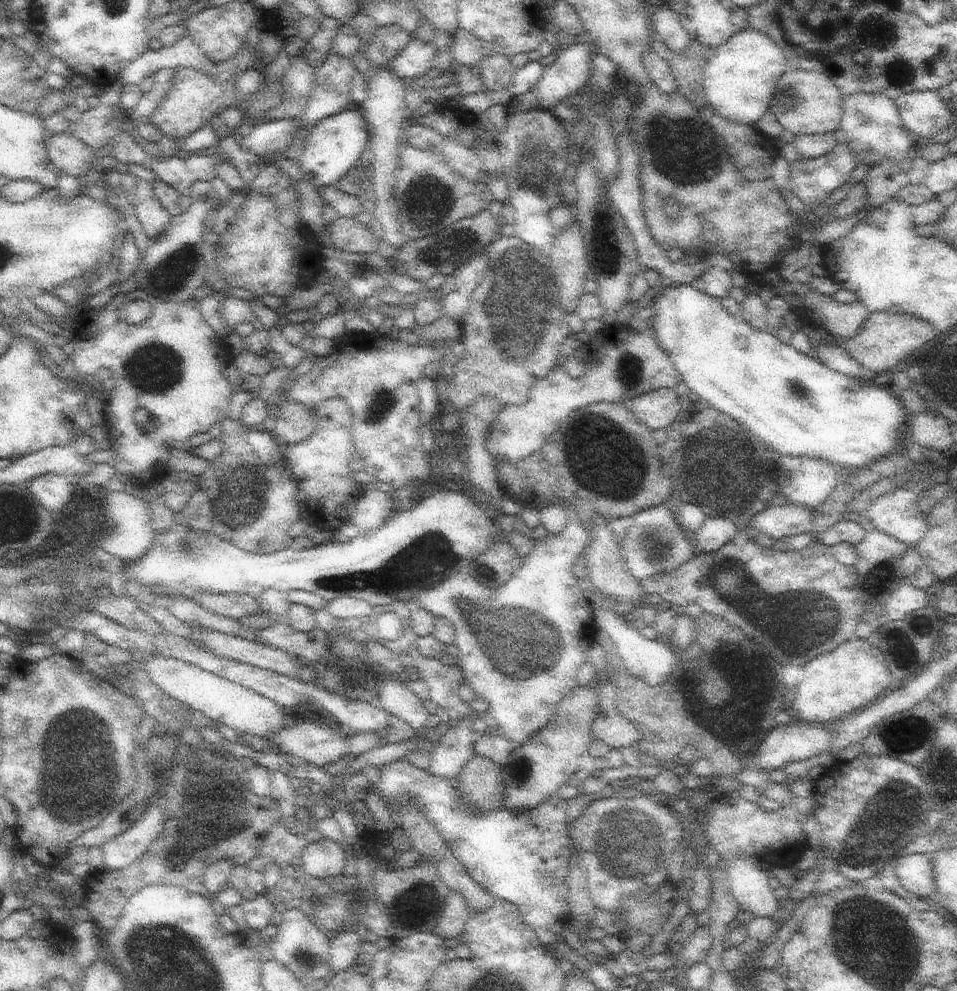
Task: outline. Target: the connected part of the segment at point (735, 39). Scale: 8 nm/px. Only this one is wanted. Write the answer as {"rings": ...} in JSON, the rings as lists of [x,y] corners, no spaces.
{"rings":[[[746,28],[717,46],[703,72],[703,88],[711,106],[732,122],[754,124],[771,107],[778,81],[788,71],[784,51],[765,32]]]}

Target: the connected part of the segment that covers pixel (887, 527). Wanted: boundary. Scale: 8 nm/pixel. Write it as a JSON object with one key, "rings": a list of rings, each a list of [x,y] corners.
{"rings":[[[904,487],[876,497],[866,512],[871,528],[915,547],[929,529],[919,500],[919,494]]]}

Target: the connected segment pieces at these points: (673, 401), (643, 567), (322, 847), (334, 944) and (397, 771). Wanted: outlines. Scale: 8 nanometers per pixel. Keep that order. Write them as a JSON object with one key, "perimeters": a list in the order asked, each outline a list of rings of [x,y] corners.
{"perimeters":[[[[661,388],[637,396],[629,402],[629,406],[636,418],[653,431],[668,428],[685,416],[679,396],[672,388]]],[[[666,505],[647,508],[637,515],[628,517],[631,523],[628,527],[627,539],[623,550],[627,567],[638,582],[653,578],[661,572],[670,572],[681,567],[694,556],[695,543]]],[[[328,837],[308,843],[302,855],[303,869],[312,877],[335,877],[342,875],[348,849]]],[[[354,931],[338,933],[331,939],[330,968],[334,974],[347,971],[359,957],[363,942]]],[[[405,759],[392,761],[386,768],[382,767],[377,787],[371,785],[367,789],[368,792],[371,790],[380,796],[390,812],[399,811],[402,803],[416,803],[417,807],[421,808],[423,815],[426,815],[427,819],[430,819],[439,830],[467,873],[494,898],[500,897],[515,904],[519,908],[522,918],[534,929],[546,950],[558,960],[564,958],[562,951],[556,948],[556,944],[565,938],[570,937],[571,939],[567,896],[573,857],[571,856],[569,835],[570,822],[566,815],[567,800],[556,794],[534,808],[518,809],[516,812],[502,808],[490,813],[478,813],[461,800],[459,780],[432,776],[426,769],[412,766]]]]}

